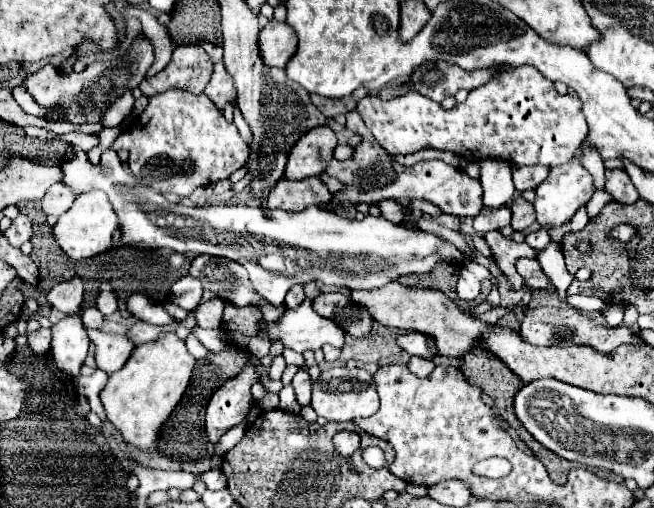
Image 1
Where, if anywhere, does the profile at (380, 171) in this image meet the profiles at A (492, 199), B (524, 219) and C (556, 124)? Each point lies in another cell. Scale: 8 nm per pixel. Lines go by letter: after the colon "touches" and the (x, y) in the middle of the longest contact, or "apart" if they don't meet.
A: touches (482, 192)
B: apart
C: touches (380, 145)

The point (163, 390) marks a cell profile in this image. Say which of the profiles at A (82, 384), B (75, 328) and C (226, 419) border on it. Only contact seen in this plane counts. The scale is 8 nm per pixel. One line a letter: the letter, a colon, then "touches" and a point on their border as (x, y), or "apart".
A: touches (101, 400)
B: apart
C: apart

